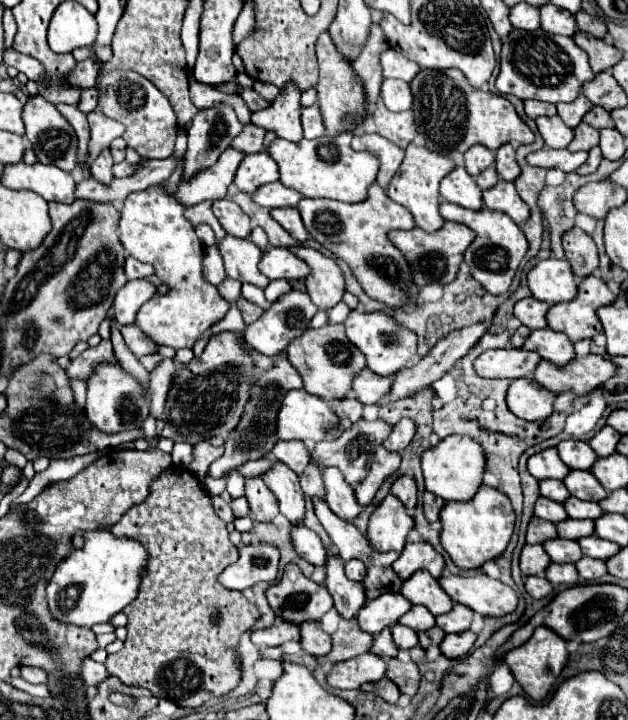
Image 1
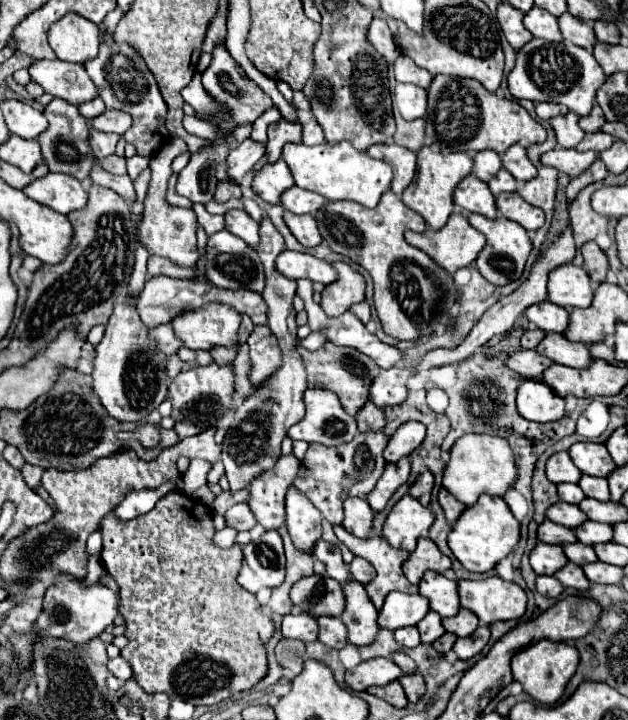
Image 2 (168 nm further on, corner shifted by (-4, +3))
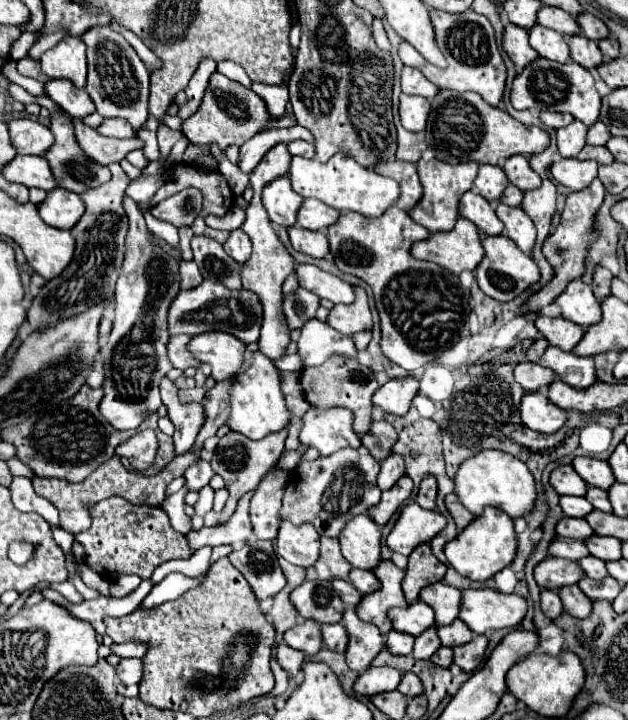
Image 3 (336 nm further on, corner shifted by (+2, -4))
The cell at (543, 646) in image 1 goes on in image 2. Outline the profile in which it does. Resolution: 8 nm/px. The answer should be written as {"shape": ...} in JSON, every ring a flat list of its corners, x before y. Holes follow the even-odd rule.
{"shape":[[540,640,512,658,512,676,534,700,542,704,554,704,562,698,568,680,576,672,576,666,578,666,578,650,572,644]]}

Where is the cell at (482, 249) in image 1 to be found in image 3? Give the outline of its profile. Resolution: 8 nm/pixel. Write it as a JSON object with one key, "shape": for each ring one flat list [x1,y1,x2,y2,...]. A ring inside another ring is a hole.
{"shape":[[486,235,482,239,482,247,486,251,484,259,480,261,480,265,476,267,476,279,480,289,496,299,496,301,510,301,516,295,520,295,530,283,538,281,540,271,536,267,536,263,532,261,530,255,526,255,524,251,520,251,508,237,504,235]]}

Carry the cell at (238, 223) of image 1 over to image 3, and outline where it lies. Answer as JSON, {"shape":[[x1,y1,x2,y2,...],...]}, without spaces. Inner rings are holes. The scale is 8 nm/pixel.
{"shape":[[234,229,234,231,230,231,230,237,226,239,224,249,232,259,236,259,238,263,244,263,248,259,248,255,252,253,252,243,242,229]]}

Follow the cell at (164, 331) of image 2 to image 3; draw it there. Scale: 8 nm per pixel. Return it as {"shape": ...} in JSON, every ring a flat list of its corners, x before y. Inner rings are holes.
{"shape":[[174,335,174,337,170,337,170,341,166,345,168,357,176,369,198,367,198,361,192,359,192,355,188,355,188,349,186,349,188,339,190,339,190,335]]}

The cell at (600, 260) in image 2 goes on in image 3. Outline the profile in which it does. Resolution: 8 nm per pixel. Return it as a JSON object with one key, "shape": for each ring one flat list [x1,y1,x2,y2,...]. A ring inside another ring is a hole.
{"shape":[[602,265,594,267,592,291,594,291,594,295,596,295,598,301,602,301,610,293,610,279,612,279,612,273,606,267,602,267]]}

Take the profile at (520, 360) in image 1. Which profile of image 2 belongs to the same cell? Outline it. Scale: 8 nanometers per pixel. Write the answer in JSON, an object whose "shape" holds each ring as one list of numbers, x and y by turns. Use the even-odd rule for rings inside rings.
{"shape":[[520,350,508,358,508,366,518,372,522,378,540,380,544,370,550,368,554,362,546,356,540,356,536,350]]}

